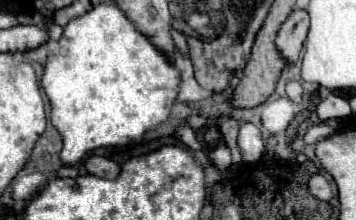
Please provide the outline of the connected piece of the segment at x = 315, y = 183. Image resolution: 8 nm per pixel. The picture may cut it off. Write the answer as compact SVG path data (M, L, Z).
M323 174L311 176L311 180L309 180L309 190L311 190L311 194L313 194L315 198L319 198L319 200L323 200L323 202L329 202L329 200L333 198L331 184L329 184L329 180L327 180Z

